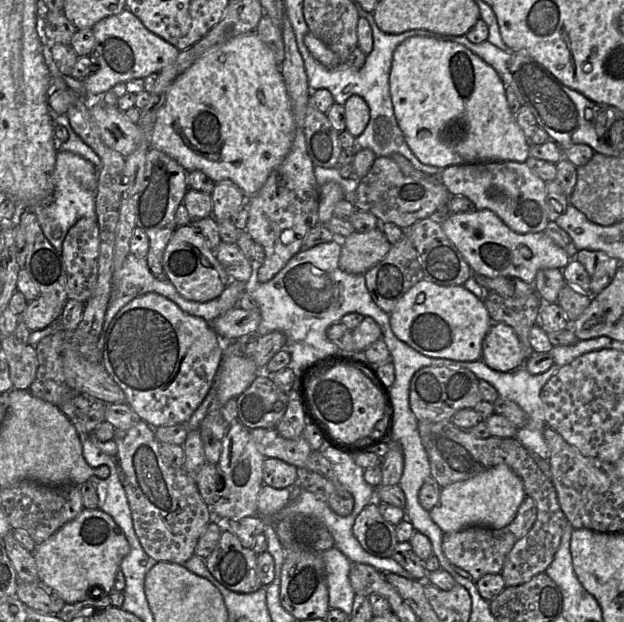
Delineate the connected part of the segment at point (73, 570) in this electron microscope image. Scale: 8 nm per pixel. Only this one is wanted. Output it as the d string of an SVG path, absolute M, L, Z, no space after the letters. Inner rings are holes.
M85 509L73 520L64 524L33 551L41 585L49 592L58 593L67 604L74 604L96 596L109 594L114 589L115 578L130 545L113 518L100 509Z

